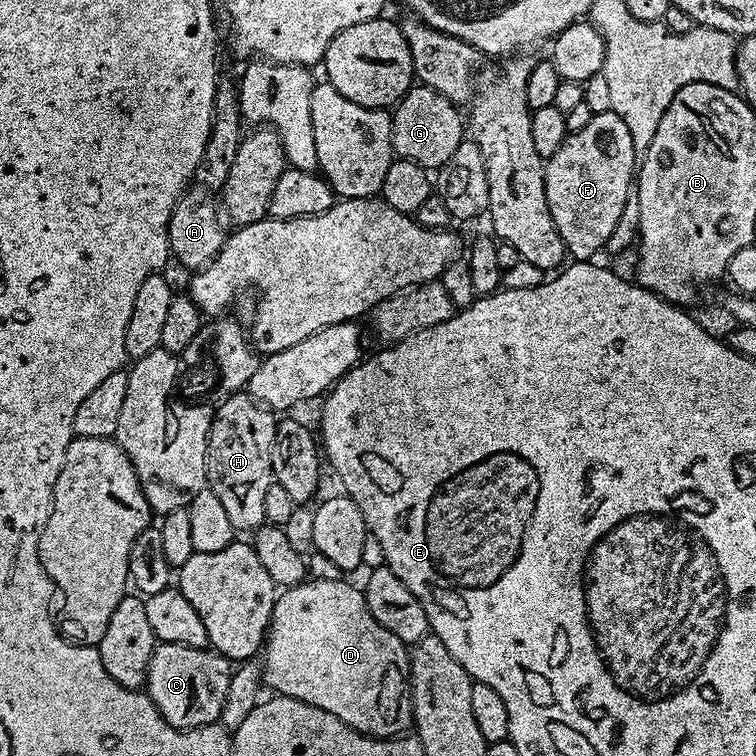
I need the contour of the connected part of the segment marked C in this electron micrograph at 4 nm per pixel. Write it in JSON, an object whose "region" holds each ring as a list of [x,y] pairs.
{"region":[[[160,642],[150,654],[146,694],[154,702],[158,714],[162,714],[162,718],[170,726],[201,728],[204,724],[215,724],[222,714],[222,702],[226,702],[226,690],[230,690],[233,667],[233,661],[227,660],[215,650]]]}

